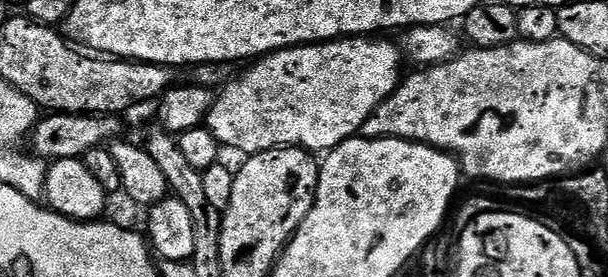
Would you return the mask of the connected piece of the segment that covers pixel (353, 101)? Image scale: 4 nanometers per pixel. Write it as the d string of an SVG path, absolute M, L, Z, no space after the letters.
M361 35L359 37L326 41L315 45L294 45L290 49L277 49L275 53L264 54L255 63L249 64L247 66L249 69L245 73L237 72L232 80L216 93L216 102L214 103L214 107L208 112L206 128L220 140L221 146L225 150L237 149L238 152L244 153L243 155L261 153L267 149L283 149L285 145L295 145L309 151L317 151L316 149L331 151L337 149L341 143L357 136L363 130L366 119L370 119L372 112L399 87L402 80L402 72L400 73L400 57L402 61L401 46L397 42L395 45L392 41L376 40L380 39Z

